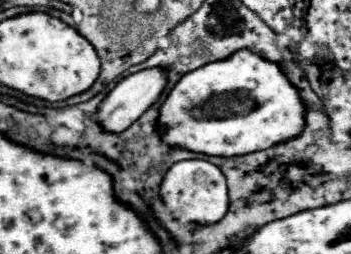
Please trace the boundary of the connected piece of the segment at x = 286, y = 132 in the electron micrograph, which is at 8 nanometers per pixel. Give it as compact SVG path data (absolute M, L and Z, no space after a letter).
M239 49L227 59L213 61L181 77L175 89L167 95L165 103L161 105L159 121L163 127L161 137L165 137L169 145L181 145L189 151L205 153L205 155L235 157L235 155L263 151L273 145L281 145L289 139L299 137L307 125L305 115L307 115L307 107L299 95L299 89L291 85L281 65L267 61L265 57L249 49Z

